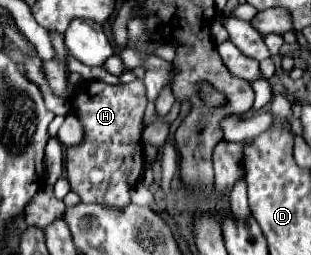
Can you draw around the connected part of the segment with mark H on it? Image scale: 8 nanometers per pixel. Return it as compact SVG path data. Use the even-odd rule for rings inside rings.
M140 80L110 86L104 82L82 84L74 98L72 108L84 126L84 142L68 148L66 176L72 190L86 204L106 204L122 210L130 204L130 188L140 180L144 170L144 150L140 144L140 124L146 110L146 88Z

